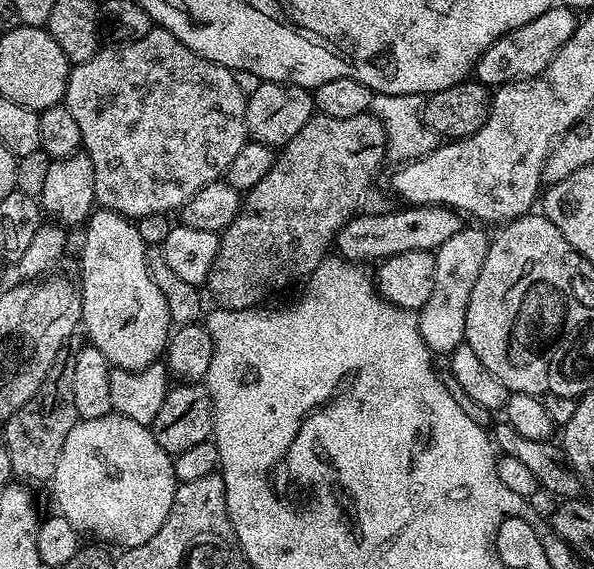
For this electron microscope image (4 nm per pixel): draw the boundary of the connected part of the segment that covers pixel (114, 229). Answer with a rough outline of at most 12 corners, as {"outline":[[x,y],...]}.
{"outline":[[101,207],[78,257],[80,318],[142,372],[173,322],[135,223]]}

